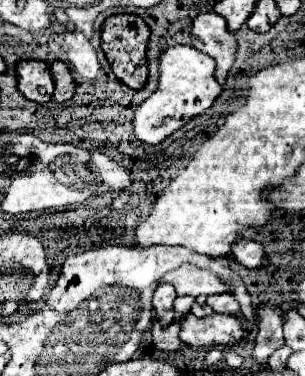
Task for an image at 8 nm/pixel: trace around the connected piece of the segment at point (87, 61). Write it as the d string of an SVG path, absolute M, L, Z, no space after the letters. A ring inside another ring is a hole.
M67 29L65 31L65 37L63 37L63 51L67 55L67 61L69 61L69 67L85 77L85 79L95 79L99 75L99 59L97 59L97 53L95 49L91 47L91 43L83 37L81 31L71 31Z

